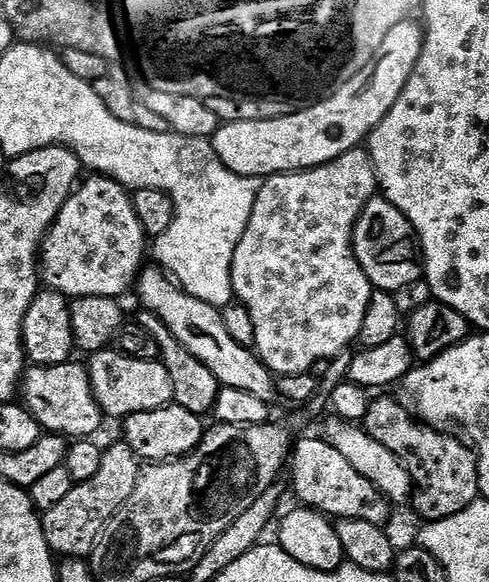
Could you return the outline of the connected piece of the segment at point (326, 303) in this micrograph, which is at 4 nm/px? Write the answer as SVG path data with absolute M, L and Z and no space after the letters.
M363 147L355 148L350 150L346 154L339 156L337 160L332 160L328 164L323 164L317 168L307 168L304 172L286 172L279 176L269 176L261 183L260 189L258 190L258 198L254 202L254 210L250 214L250 222L246 226L246 230L242 234L242 238L238 242L238 246L234 250L234 258L232 259L232 295L242 306L246 306L246 310L250 310L250 318L254 321L254 342L256 347L254 349L257 356L260 357L260 363L265 364L269 372L275 374L277 377L281 376L293 376L294 374L302 374L303 372L309 373L311 366L314 362L321 361L323 359L331 360L333 356L339 354L339 352L347 352L353 345L360 339L360 331L362 330L362 321L366 318L366 306L370 306L370 298L373 294L372 283L366 278L366 274L362 270L360 263L356 261L356 255L352 249L352 232L356 229L356 223L358 218L362 214L362 210L365 206L372 201L372 197L377 195L378 185L376 183L376 168L372 164L372 159L368 157L367 151Z

